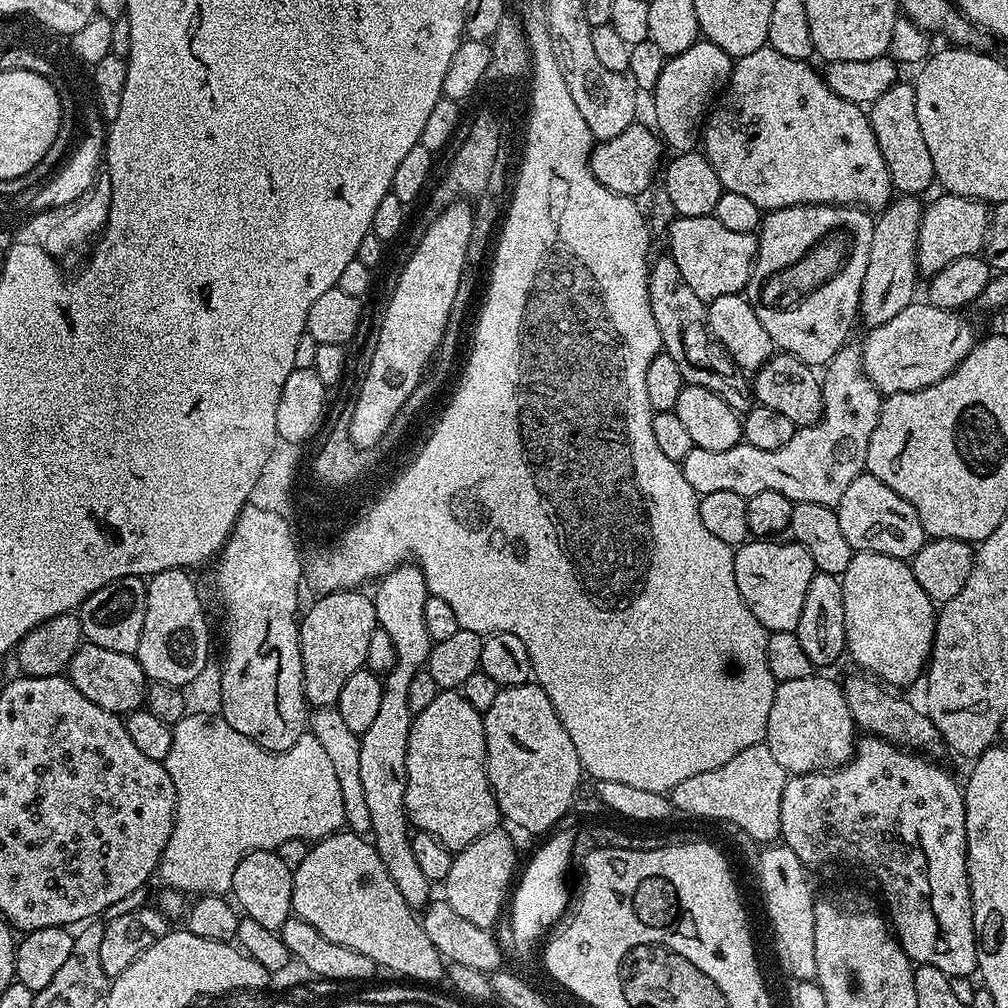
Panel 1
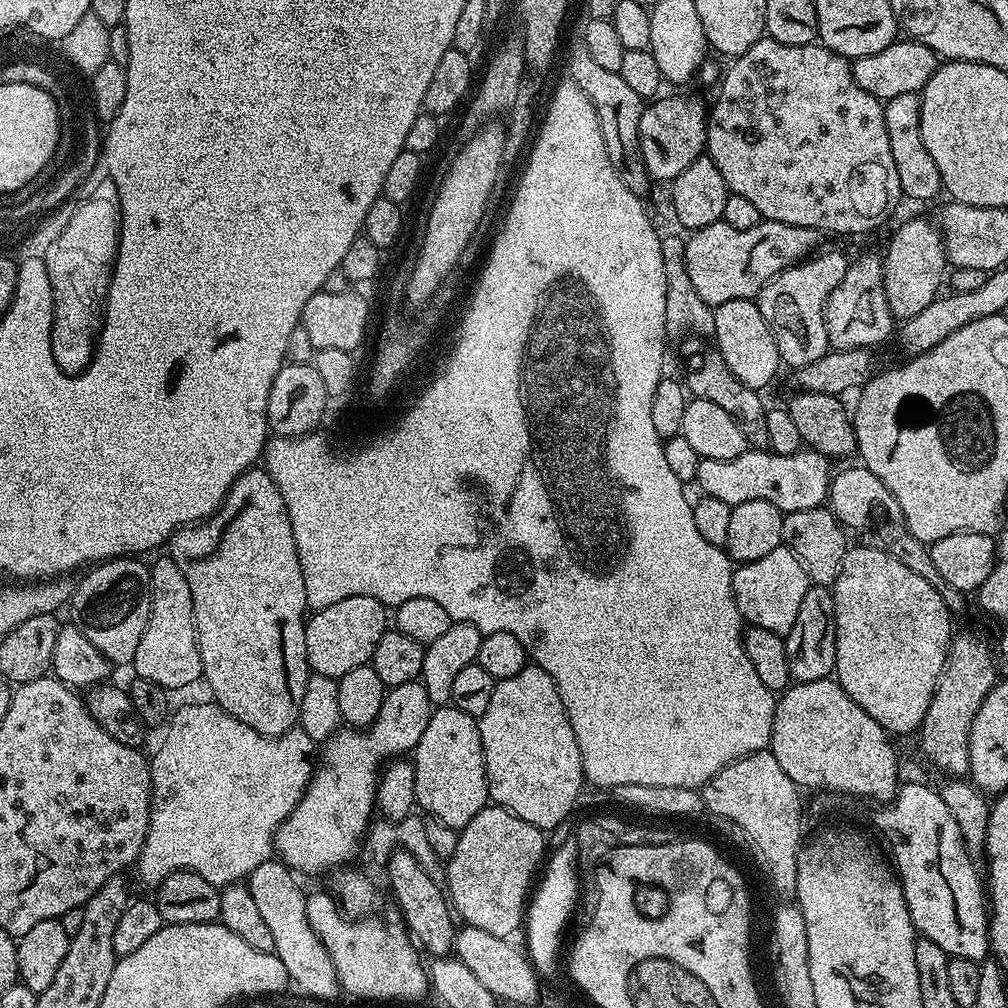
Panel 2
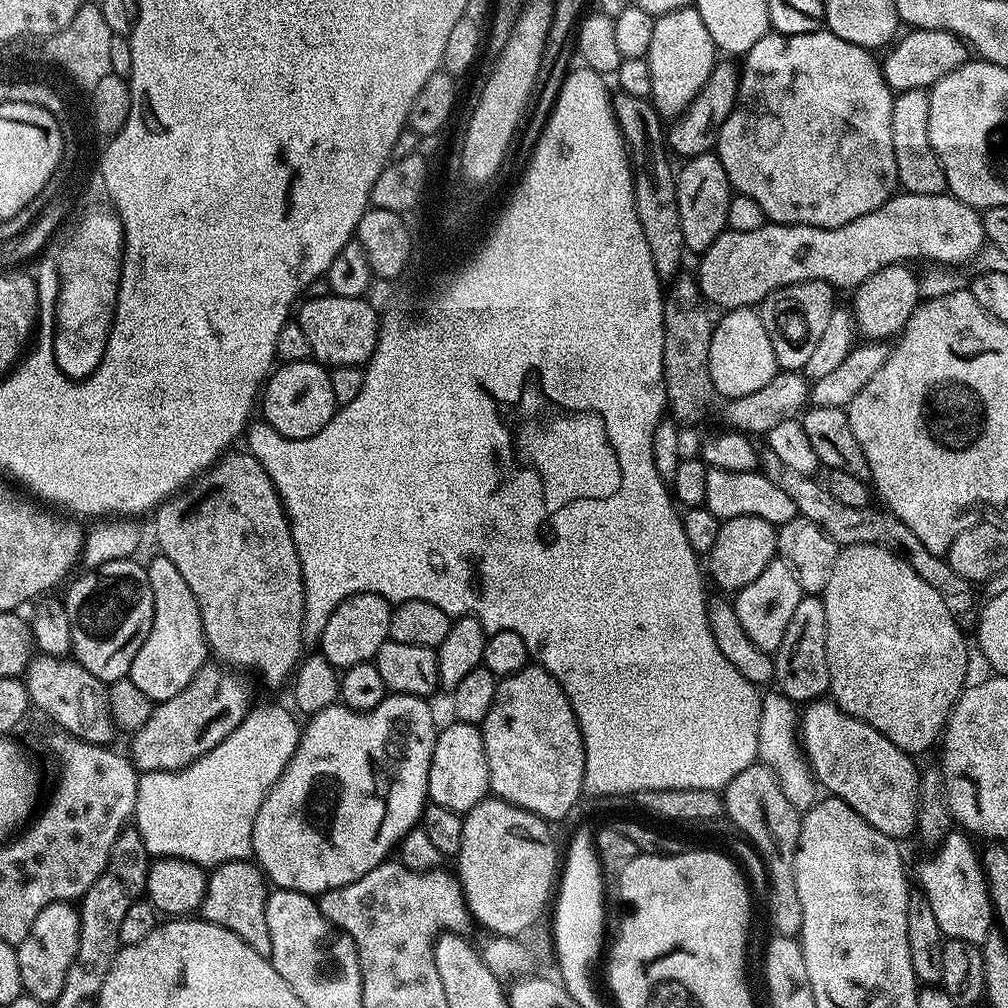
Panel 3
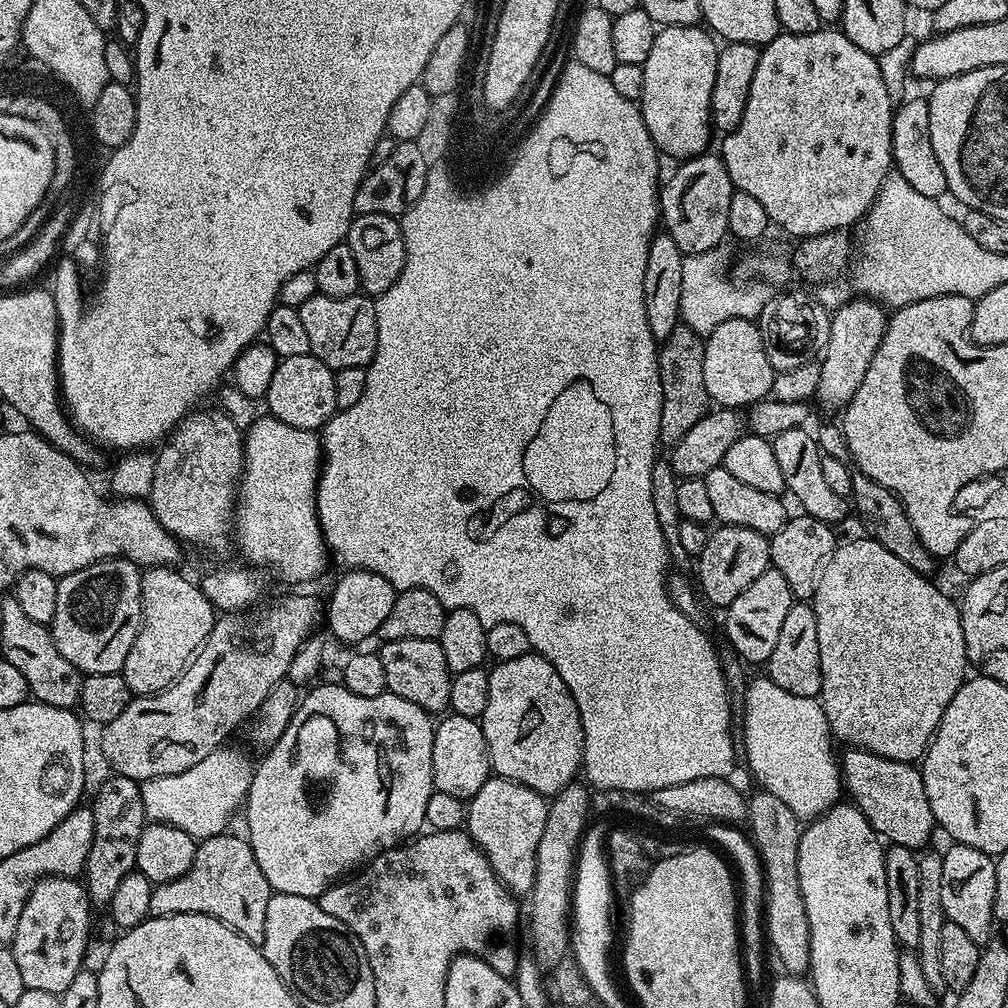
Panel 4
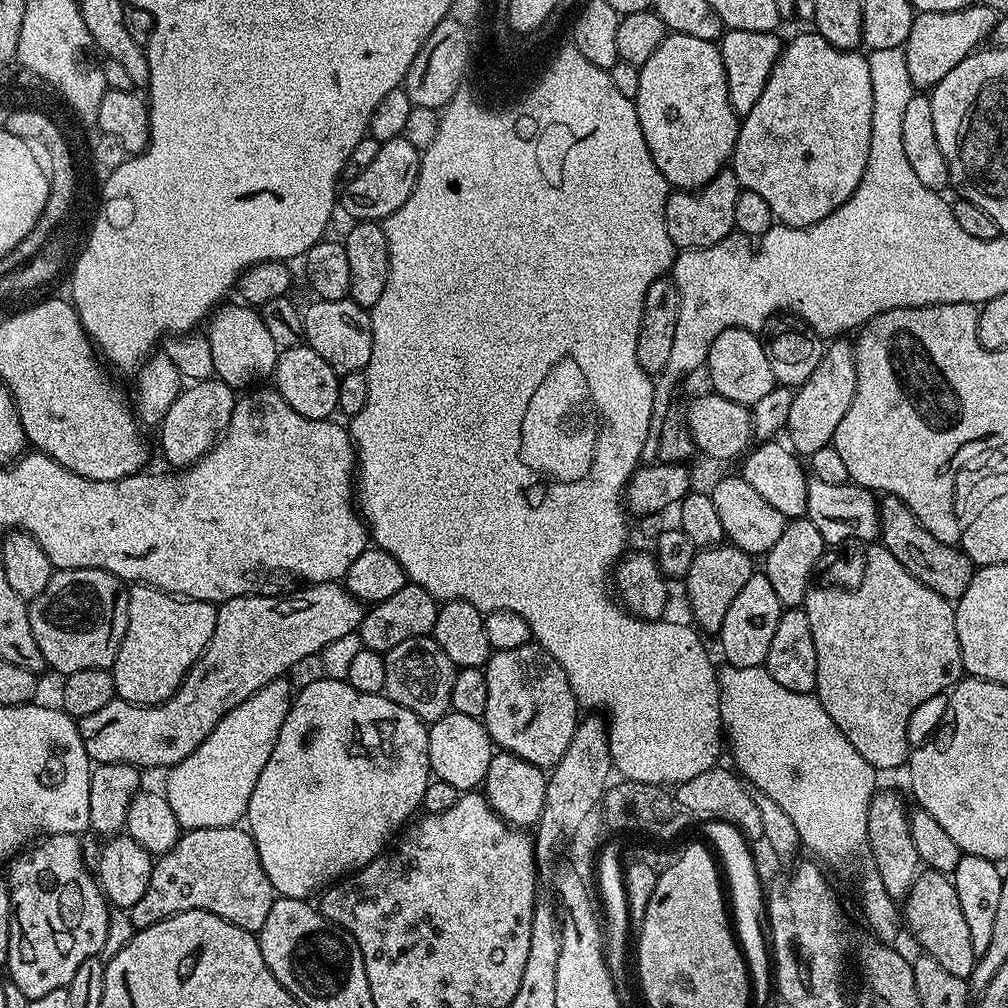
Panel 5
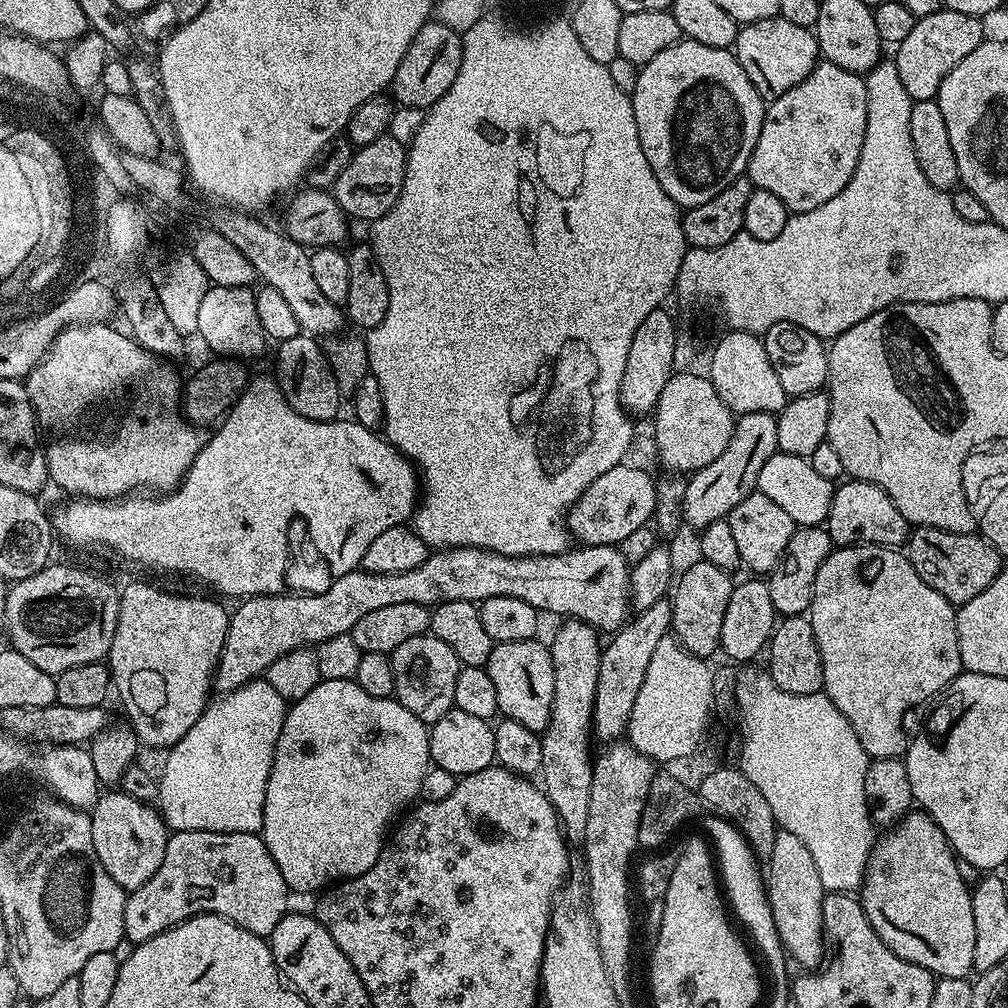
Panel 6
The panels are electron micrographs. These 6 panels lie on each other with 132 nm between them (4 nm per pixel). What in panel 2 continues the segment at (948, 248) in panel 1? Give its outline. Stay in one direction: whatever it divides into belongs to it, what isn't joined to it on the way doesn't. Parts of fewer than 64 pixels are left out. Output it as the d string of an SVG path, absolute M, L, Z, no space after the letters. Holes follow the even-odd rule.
M916 216L896 228L896 233L888 240L888 249L882 252L884 261L884 285L886 300L890 302L890 310L897 321L903 322L914 318L930 302L934 302L942 292L940 283L945 283L946 257L944 254L944 237L940 229L922 217Z

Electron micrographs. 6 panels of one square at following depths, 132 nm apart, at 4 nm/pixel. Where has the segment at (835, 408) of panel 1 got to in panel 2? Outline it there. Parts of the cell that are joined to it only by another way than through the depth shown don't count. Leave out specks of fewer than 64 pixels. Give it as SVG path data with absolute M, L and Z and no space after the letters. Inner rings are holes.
M745 450L738 458L701 460L695 483L706 496L719 498L733 506L742 502L774 502L785 514L819 508L827 501L830 471L829 457L820 452L801 450L793 456L780 456L771 450Z

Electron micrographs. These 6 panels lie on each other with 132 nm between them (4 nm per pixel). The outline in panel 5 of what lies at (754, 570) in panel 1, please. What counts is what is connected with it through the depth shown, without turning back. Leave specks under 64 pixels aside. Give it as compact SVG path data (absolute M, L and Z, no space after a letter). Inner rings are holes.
M753 574L750 582L742 586L738 598L730 602L730 610L726 610L726 618L722 622L718 639L724 651L724 660L739 668L758 668L767 661L770 641L774 638L774 630L778 630L778 618L782 605L778 602L778 594L770 586L770 578L763 574Z

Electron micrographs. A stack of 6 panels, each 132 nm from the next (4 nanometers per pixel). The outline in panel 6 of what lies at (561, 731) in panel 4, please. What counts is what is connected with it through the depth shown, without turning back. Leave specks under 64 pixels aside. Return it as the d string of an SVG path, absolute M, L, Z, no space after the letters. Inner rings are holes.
M539 639L502 642L492 649L486 665L490 679L494 682L494 691L498 694L499 715L506 720L520 722L532 732L543 733L550 722L550 712L554 702L554 662L547 643L539 644Z

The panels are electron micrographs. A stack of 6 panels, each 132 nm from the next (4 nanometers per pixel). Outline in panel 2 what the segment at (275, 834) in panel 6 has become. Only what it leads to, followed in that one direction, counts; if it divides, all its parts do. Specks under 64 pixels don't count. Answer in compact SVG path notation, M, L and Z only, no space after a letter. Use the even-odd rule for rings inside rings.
M411 680L406 682L402 686L397 688L389 688L384 693L384 701L382 702L382 710L378 714L378 718L372 724L368 725L363 730L337 730L328 740L325 740L322 744L324 749L324 757L319 757L318 763L315 765L312 773L312 781L308 783L307 790L302 794L302 798L298 802L298 806L294 806L294 810L289 816L280 823L280 828L276 832L276 838L274 841L274 852L279 859L283 860L288 865L289 869L293 873L301 874L305 872L308 876L316 876L319 872L325 872L325 874L331 873L333 870L339 869L341 866L347 865L348 860L356 851L361 850L362 841L365 839L366 833L369 829L370 821L374 816L374 809L376 808L376 786L380 779L382 769L385 767L386 762L391 762L397 758L404 758L409 755L418 746L418 742L422 738L422 734L426 731L426 722L430 722L434 706L430 702L430 694L426 694L426 686L420 680Z

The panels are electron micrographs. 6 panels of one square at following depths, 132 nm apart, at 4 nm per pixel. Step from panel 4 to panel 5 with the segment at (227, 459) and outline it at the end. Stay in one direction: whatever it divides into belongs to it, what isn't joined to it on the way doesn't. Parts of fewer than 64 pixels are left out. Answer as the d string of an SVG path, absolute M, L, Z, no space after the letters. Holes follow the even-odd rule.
M217 378L189 383L178 394L158 427L160 452L165 462L179 470L204 457L224 435L237 399L233 387Z

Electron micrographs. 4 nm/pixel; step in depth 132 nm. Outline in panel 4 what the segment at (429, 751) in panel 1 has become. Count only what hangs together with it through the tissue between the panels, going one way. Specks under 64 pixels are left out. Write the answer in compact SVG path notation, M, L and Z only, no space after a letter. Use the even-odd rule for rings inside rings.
M448 714L434 728L434 754L432 755L432 786L442 794L454 794L465 802L471 800L490 779L492 763L488 760L488 747L479 719Z

